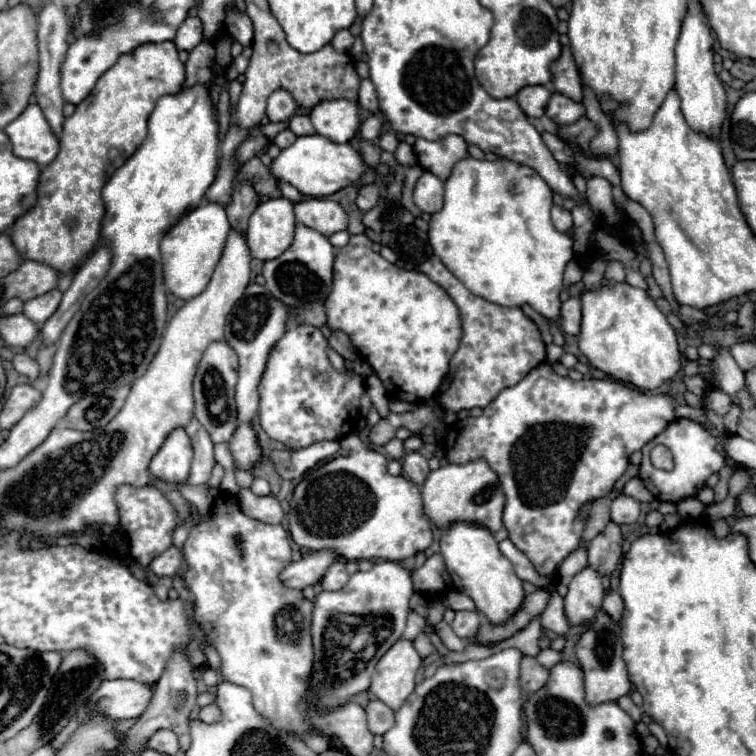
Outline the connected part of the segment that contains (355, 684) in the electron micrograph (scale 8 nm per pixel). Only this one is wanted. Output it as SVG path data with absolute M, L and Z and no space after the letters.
M379 560L367 572L355 572L345 588L321 592L313 608L315 670L311 696L319 708L335 708L351 696L369 690L377 660L401 638L413 596L411 572L397 562Z

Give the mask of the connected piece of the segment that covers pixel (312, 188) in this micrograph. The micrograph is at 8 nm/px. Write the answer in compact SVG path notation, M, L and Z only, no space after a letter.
M321 134L297 138L289 148L281 150L281 154L271 164L271 172L275 174L277 180L289 182L301 194L313 196L313 198L331 196L337 190L359 182L367 170L369 170L369 166L363 162L363 156L349 142L337 144Z

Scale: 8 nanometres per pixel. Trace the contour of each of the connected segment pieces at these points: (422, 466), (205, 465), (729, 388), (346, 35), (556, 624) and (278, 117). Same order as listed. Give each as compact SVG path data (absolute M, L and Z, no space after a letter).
M407 452L403 458L403 474L415 482L415 484L423 484L425 478L429 476L429 466L427 466L427 458L423 458L419 452Z
M195 418L191 420L191 424L187 426L185 432L193 444L193 466L191 466L191 474L187 478L187 484L189 486L203 486L209 482L211 470L215 464L213 442L211 442L207 430Z
M721 350L719 356L713 360L713 374L721 382L721 390L735 404L741 404L739 402L739 392L741 392L741 388L745 388L745 374L735 364L733 356L729 354L729 350Z
M339 30L335 36L333 36L333 40L331 40L331 46L335 48L335 50L339 50L339 52L349 52L351 50L351 46L353 46L353 34L349 32L349 30Z
M555 586L547 588L549 592L549 604L547 608L543 610L543 616L541 616L541 622L547 630L555 632L557 636L567 636L569 632L569 624L563 616L563 596L557 592Z
M275 90L267 100L267 116L271 122L285 122L297 112L297 104L287 90Z

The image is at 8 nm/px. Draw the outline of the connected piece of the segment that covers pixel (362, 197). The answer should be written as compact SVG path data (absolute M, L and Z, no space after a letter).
M375 184L361 186L361 190L359 190L359 194L357 194L355 204L359 206L359 210L363 210L363 212L365 212L365 210L371 210L371 208L375 206L377 198L379 198L379 188L377 188Z

